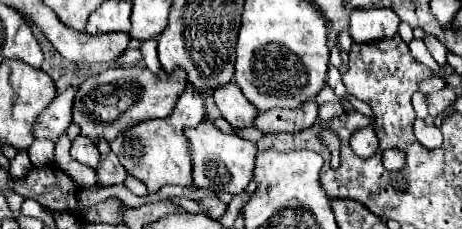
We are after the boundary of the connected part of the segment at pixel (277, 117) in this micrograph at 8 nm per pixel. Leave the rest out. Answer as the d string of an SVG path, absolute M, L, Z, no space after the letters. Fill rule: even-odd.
M309 100L303 104L303 108L293 110L271 110L271 112L259 112L255 116L255 128L261 132L301 132L309 126L313 126L317 120L317 102Z

